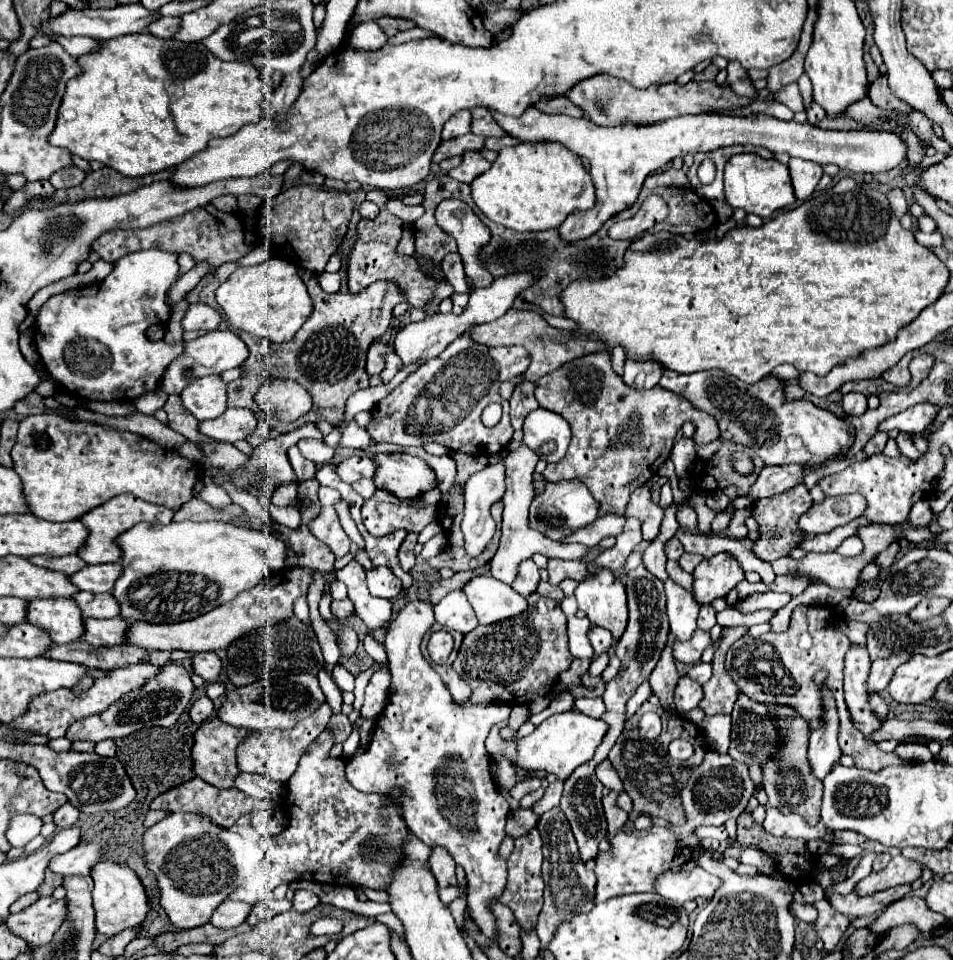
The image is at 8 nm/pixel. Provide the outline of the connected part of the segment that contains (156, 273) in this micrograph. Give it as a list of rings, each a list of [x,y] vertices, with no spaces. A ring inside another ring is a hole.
[[[141,250],[117,260],[113,272],[99,284],[51,296],[35,318],[33,334],[45,372],[63,390],[81,394],[87,400],[129,402],[145,394],[141,392],[145,388],[153,392],[159,386],[163,370],[183,352],[183,342],[151,342],[145,336],[149,326],[169,320],[169,290],[177,280],[177,254]],[[109,354],[113,354],[113,364],[109,364]]]

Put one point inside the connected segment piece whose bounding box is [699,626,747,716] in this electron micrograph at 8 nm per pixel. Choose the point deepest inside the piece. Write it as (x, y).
(721, 692)

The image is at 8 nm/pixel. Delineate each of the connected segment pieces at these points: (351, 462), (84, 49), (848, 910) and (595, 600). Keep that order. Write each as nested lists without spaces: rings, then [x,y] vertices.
[[[351,456],[351,458],[343,460],[337,468],[339,478],[349,484],[355,480],[361,480],[361,478],[373,478],[375,472],[377,472],[377,464],[369,456]]]
[[[55,35],[53,36],[53,40],[59,42],[59,44],[63,44],[63,48],[65,48],[73,58],[77,58],[77,56],[81,56],[81,54],[87,54],[87,52],[93,52],[93,50],[97,48],[97,40],[91,40],[91,38],[85,36],[64,37]]]
[[[899,886],[899,888],[891,888],[891,890],[881,890],[877,894],[869,894],[869,898],[861,898],[855,890],[851,890],[849,894],[831,894],[829,888],[825,888],[825,898],[829,900],[829,904],[837,912],[845,914],[851,922],[855,922],[857,918],[869,918],[869,916],[881,912],[891,902],[907,896],[909,888],[911,886]]]
[[[587,568],[587,578],[575,588],[579,610],[587,614],[591,624],[607,628],[615,640],[627,626],[627,594],[625,586],[609,568]]]

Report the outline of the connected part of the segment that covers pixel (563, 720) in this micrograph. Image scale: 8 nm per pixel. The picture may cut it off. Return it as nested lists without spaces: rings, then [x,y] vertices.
[[[569,710],[569,712],[561,712],[561,714],[553,714],[551,718],[547,718],[543,724],[539,724],[535,728],[533,734],[525,736],[519,744],[517,744],[517,760],[515,766],[525,768],[529,772],[537,772],[537,770],[547,770],[549,774],[555,774],[558,781],[549,784],[545,790],[545,796],[533,806],[533,812],[537,816],[541,816],[543,812],[551,810],[560,804],[563,792],[563,782],[577,766],[589,762],[595,754],[595,748],[601,744],[601,740],[605,738],[609,730],[609,724],[605,724],[601,718],[591,718],[587,714],[579,714],[577,710]]]

